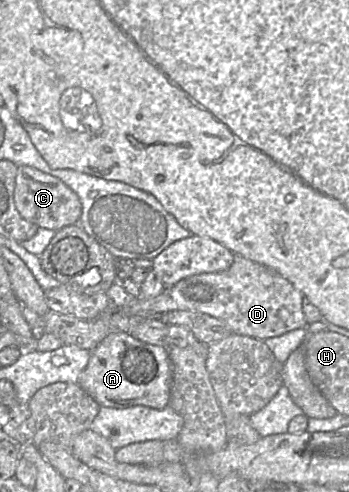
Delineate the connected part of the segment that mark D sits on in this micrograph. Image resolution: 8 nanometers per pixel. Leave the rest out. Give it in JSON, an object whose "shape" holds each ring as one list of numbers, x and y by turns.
{"shape":[[235,255,229,269,219,273,201,273,180,280,174,286,164,289,154,298,143,300,134,297,127,305,116,309,106,310,101,315,163,315,168,311,190,310,205,313,224,321,232,334,246,335,256,339,281,336,289,331,308,326,303,312,304,295,292,283,273,269,251,261,241,255]]}

